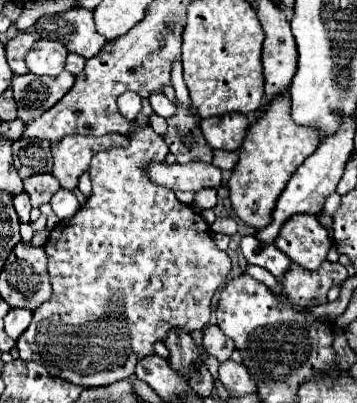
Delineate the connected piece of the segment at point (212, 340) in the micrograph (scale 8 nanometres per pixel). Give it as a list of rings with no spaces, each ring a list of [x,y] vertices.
[[[211,324],[211,326],[205,326],[205,330],[203,330],[203,348],[207,354],[215,356],[219,362],[225,362],[225,360],[229,360],[231,352],[235,350],[235,344],[215,324]]]

